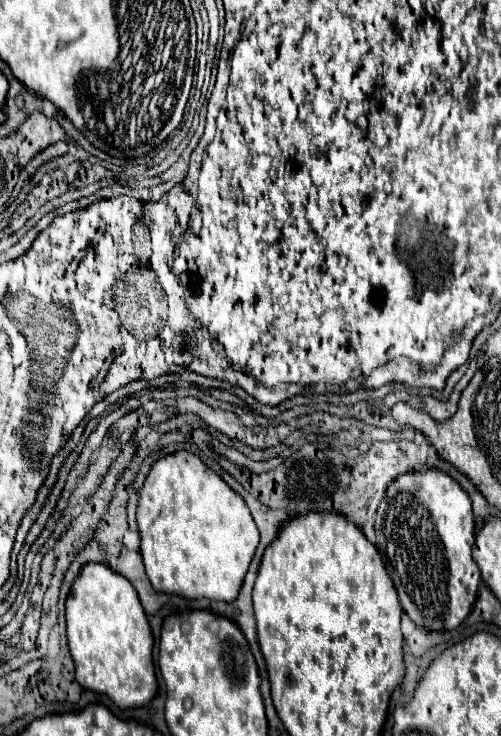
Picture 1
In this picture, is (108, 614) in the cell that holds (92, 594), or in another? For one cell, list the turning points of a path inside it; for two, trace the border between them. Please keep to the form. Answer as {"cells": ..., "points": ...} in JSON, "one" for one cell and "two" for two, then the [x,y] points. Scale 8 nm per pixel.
{"cells":"one","points":[[109,613]]}

